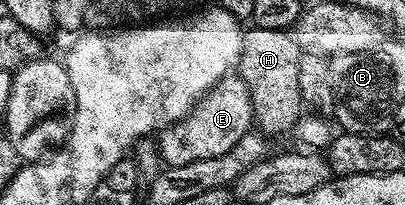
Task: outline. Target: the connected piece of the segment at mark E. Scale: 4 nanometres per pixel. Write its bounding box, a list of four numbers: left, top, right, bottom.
[159,75,252,167]

